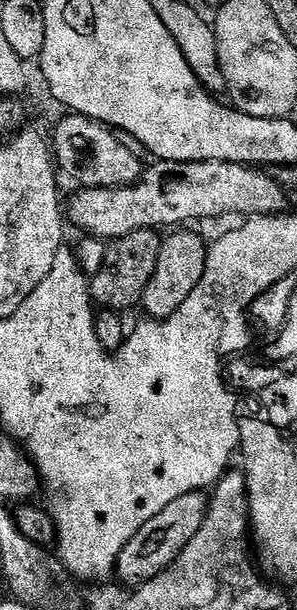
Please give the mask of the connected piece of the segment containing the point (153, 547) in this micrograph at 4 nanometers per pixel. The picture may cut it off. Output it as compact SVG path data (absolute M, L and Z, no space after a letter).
M205 493L185 494L180 496L180 500L172 500L172 504L168 504L168 508L160 512L160 516L152 516L152 520L148 520L148 524L144 524L144 528L140 528L140 532L136 532L132 540L128 540L124 552L120 552L117 581L122 581L129 588L137 588L160 576L160 572L167 570L176 560L176 556L180 556L184 548L188 548L188 540L192 540L192 536L200 532L207 505L208 498Z

